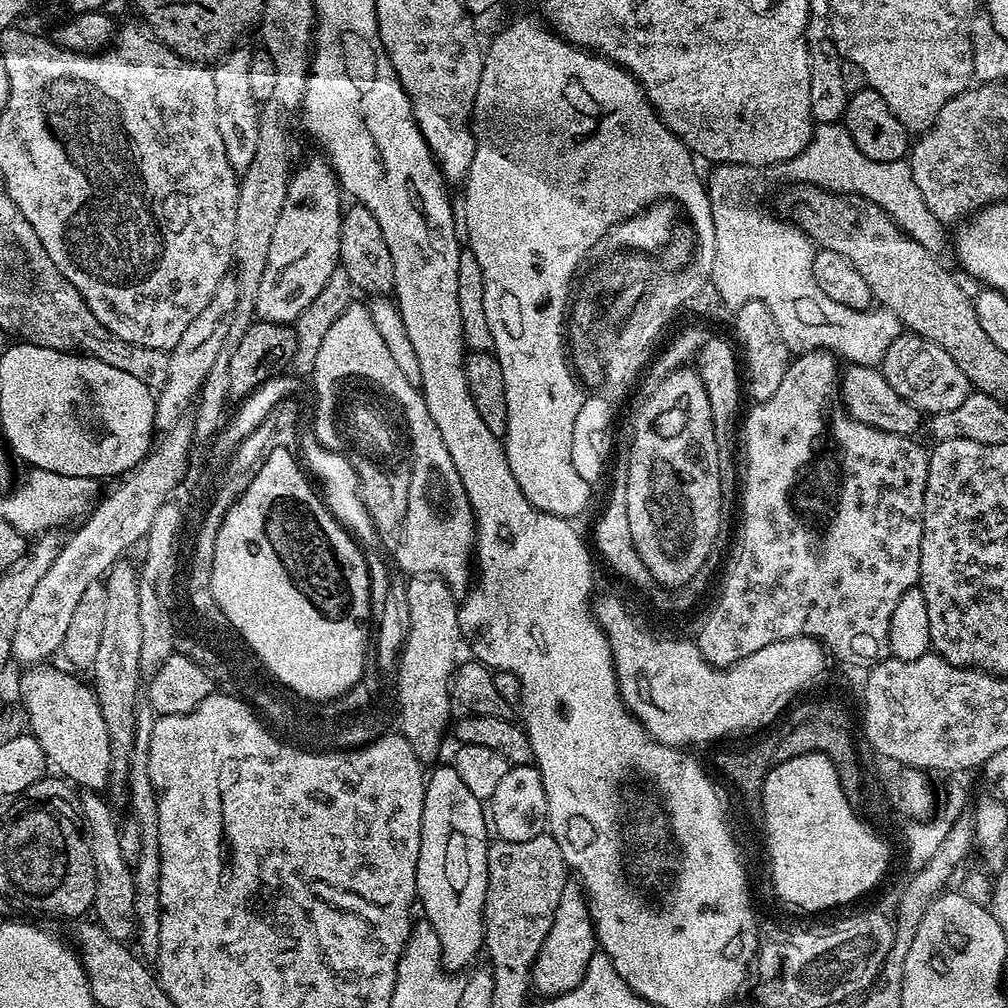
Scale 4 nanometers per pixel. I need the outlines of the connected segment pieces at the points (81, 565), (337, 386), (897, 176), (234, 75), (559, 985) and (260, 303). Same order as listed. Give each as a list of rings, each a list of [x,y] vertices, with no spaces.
[[[191,419],[180,420],[163,436],[164,441],[161,444],[159,441],[144,461],[127,473],[117,483],[121,484],[87,513],[83,521],[85,524],[69,540],[61,543],[60,553],[54,558],[50,570],[46,570],[38,586],[34,586],[34,594],[30,594],[26,610],[18,614],[18,630],[14,630],[12,639],[12,660],[15,663],[35,666],[45,663],[49,659],[47,656],[55,652],[57,655],[63,649],[70,617],[82,599],[82,593],[97,583],[127,553],[124,552],[127,548],[134,547],[136,543],[137,547],[147,537],[154,514],[158,514],[162,505],[169,503],[171,496],[168,495],[179,486],[188,468],[188,455],[194,449]]]
[[[351,303],[330,326],[330,330],[327,331],[322,341],[322,346],[318,349],[317,360],[314,362],[310,380],[316,383],[316,394],[314,393],[314,431],[316,437],[321,444],[325,444],[326,447],[338,454],[342,454],[342,458],[346,458],[346,462],[350,462],[350,466],[354,466],[360,479],[360,493],[364,499],[364,505],[374,522],[377,534],[380,535],[383,551],[388,551],[396,559],[396,568],[401,573],[425,572],[426,574],[434,574],[442,577],[452,587],[453,592],[457,594],[467,593],[474,580],[476,515],[472,512],[470,498],[466,494],[466,486],[462,486],[462,478],[458,478],[458,466],[454,466],[454,458],[450,458],[450,450],[446,450],[446,442],[442,442],[442,434],[438,430],[438,426],[434,426],[434,418],[430,418],[430,410],[426,410],[423,392],[420,391],[419,387],[411,385],[406,380],[406,375],[402,374],[402,370],[398,370],[398,365],[394,362],[385,339],[382,338],[374,324],[374,318],[371,317],[371,310],[367,303]]]
[[[843,123],[838,124],[816,124],[814,128],[814,139],[808,143],[806,150],[802,150],[802,154],[798,154],[793,160],[787,160],[782,166],[782,172],[788,179],[788,182],[808,182],[815,184],[818,188],[826,188],[829,192],[842,192],[845,194],[859,194],[865,196],[868,192],[876,192],[876,196],[880,196],[880,200],[884,200],[884,204],[880,207],[883,212],[888,208],[892,208],[889,215],[893,212],[924,212],[926,202],[922,200],[922,193],[918,191],[918,182],[914,182],[914,174],[912,173],[912,165],[907,159],[895,160],[894,162],[874,162],[870,158],[866,158],[866,154],[862,154],[862,150],[858,150],[858,146],[854,146],[854,138],[850,138],[850,134],[844,129]]]
[[[233,47],[231,52],[225,52],[218,63],[212,68],[214,74],[214,106],[218,106],[218,134],[222,136],[222,146],[226,148],[226,158],[230,160],[230,166],[242,174],[250,166],[254,158],[254,150],[258,150],[258,126],[260,125],[261,105],[254,98],[250,87],[250,58],[253,49]]]
[[[569,882],[564,888],[562,902],[558,902],[558,914],[554,914],[550,934],[546,934],[546,942],[542,942],[542,950],[532,967],[532,988],[535,991],[540,991],[539,995],[544,998],[572,990],[574,986],[578,986],[578,982],[582,982],[582,978],[586,974],[586,966],[596,951],[598,951],[598,941],[596,939],[596,928],[592,924],[592,909],[588,907],[588,901],[581,885],[576,882]]]
[[[315,155],[289,175],[286,202],[274,225],[274,238],[270,238],[270,254],[266,254],[266,270],[262,270],[262,282],[258,282],[255,311],[266,322],[295,325],[340,263],[342,189],[332,165],[323,155]]]

